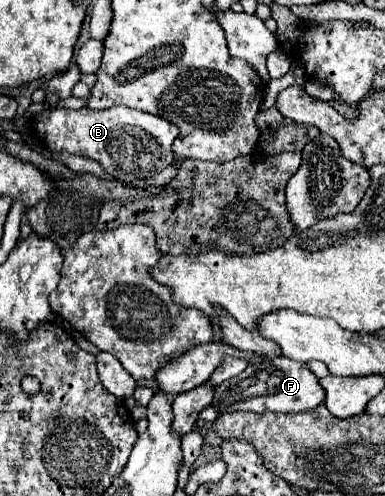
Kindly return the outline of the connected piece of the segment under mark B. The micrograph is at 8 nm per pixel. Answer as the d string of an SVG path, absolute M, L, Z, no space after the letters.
M48 107L32 121L36 135L52 151L66 151L96 159L110 175L122 181L152 177L174 161L172 141L178 137L178 127L164 121L162 117L138 109L110 107L104 111L96 111L90 107L82 107L74 111L62 107Z

